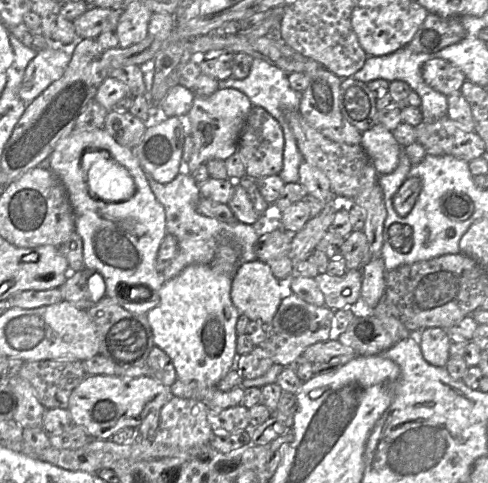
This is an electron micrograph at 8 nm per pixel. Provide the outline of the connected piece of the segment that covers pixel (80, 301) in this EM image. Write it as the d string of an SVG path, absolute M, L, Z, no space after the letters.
M69 267L65 272L66 281L59 287L63 300L84 310L97 303L101 296L92 295L88 288L91 276L91 271L87 268L73 271Z

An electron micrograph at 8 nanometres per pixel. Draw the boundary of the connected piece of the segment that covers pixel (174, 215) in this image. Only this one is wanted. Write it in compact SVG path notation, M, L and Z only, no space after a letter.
M180 172L171 182L165 184L157 182L148 173L146 175L154 195L164 207L167 234L173 235L178 243L175 257L162 272L166 281L177 276L191 264L210 264L218 245L223 242L233 243L237 247L241 263L257 259L257 240L259 236L267 232L267 219L265 224L254 226L239 221L225 223L205 216L197 210L197 204L202 195L200 193L200 184L192 174Z

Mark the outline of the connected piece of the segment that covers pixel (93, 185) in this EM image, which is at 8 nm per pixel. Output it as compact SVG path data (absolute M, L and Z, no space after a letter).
M109 156L89 160L87 182L91 195L106 202L121 202L135 192L131 174Z

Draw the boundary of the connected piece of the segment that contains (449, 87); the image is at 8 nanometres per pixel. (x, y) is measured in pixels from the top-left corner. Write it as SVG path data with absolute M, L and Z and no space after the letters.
M435 58L428 60L422 69L425 83L447 97L459 91L466 81L465 74L447 60Z

